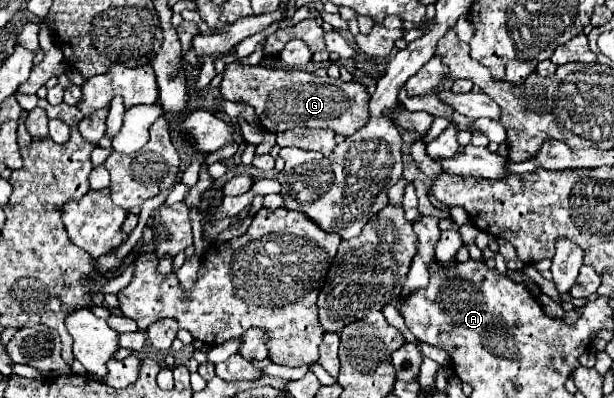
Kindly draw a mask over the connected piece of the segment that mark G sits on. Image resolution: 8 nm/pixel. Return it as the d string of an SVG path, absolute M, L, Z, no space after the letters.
M233 62L225 70L219 92L225 100L245 100L259 116L259 126L267 132L285 132L295 126L331 128L337 134L351 136L367 124L369 94L359 82L333 80L329 76L315 76L301 70L267 70L263 66L249 66Z

